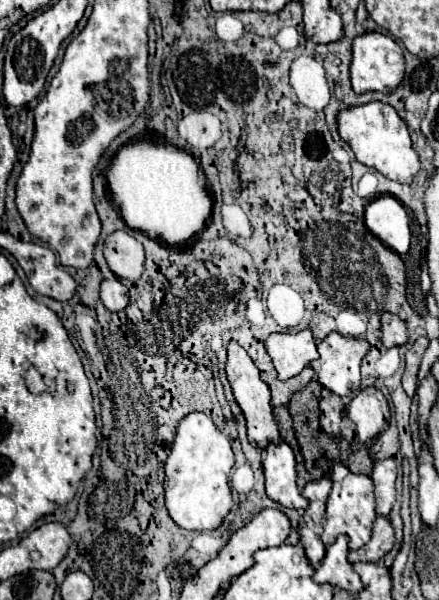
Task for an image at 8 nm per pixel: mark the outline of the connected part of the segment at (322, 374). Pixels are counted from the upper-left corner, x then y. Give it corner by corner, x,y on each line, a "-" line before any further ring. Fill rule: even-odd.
330,333
326,339
318,343
318,353
320,359
312,361
310,367
316,371
318,381
322,387
336,395
350,395
360,387
360,361
370,349
370,343
364,339
354,339
354,337
344,337
340,333

